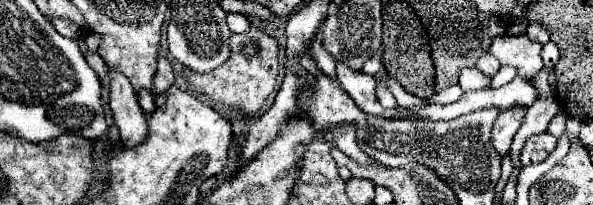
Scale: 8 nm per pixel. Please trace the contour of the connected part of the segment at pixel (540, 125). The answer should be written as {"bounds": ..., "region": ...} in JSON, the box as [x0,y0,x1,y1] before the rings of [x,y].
{"bounds":[513,97,559,159],"region":[[[553,97],[551,99],[537,99],[529,107],[529,113],[525,115],[525,121],[523,121],[521,129],[513,137],[513,159],[519,159],[523,143],[525,143],[527,137],[531,137],[533,133],[547,131],[549,119],[553,119],[557,113],[559,113],[559,105]]]}

